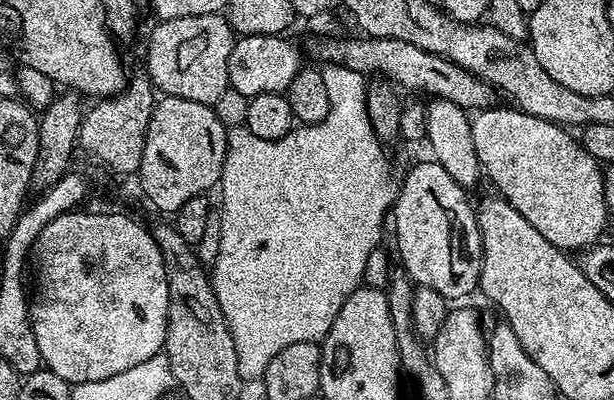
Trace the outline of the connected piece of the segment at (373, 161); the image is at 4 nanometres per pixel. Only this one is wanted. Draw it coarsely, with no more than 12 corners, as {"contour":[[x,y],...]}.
{"contour":[[366,75],[228,131],[213,291],[242,379],[320,343],[398,183]]}

